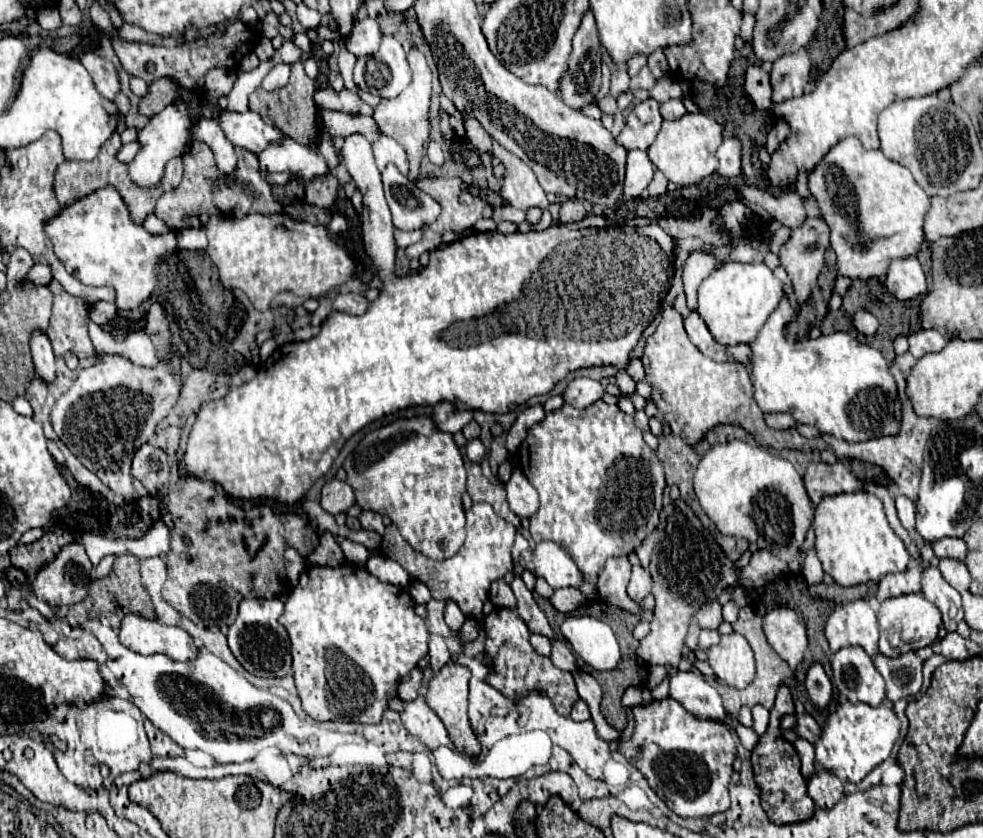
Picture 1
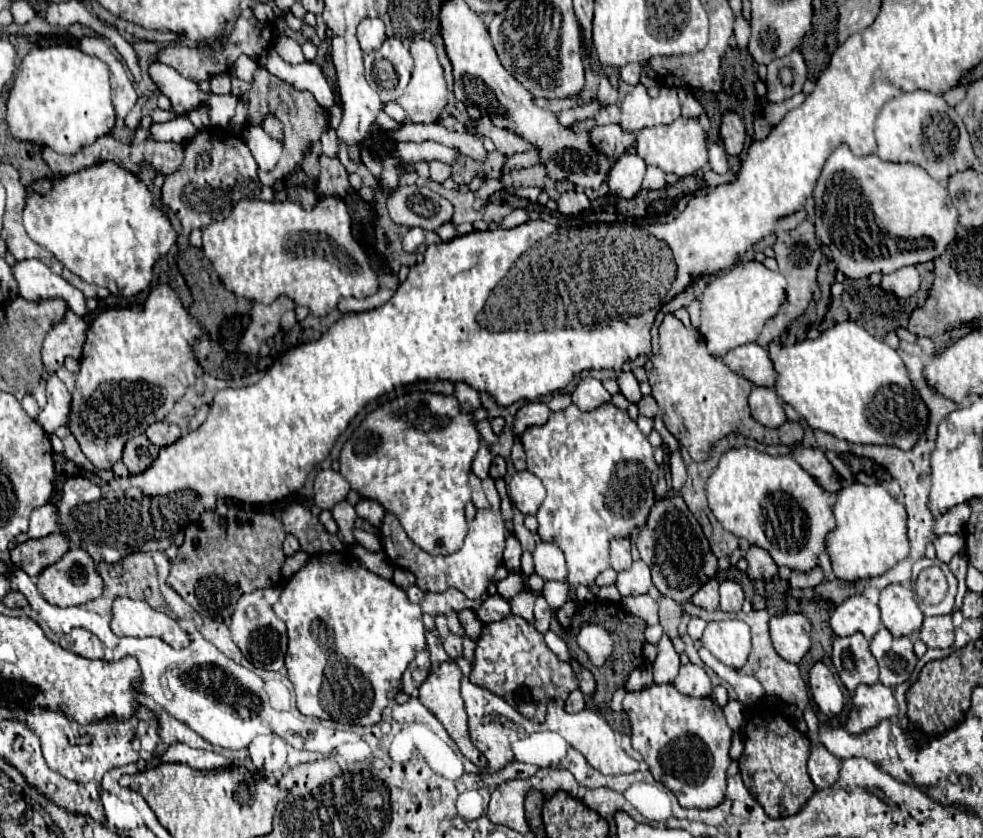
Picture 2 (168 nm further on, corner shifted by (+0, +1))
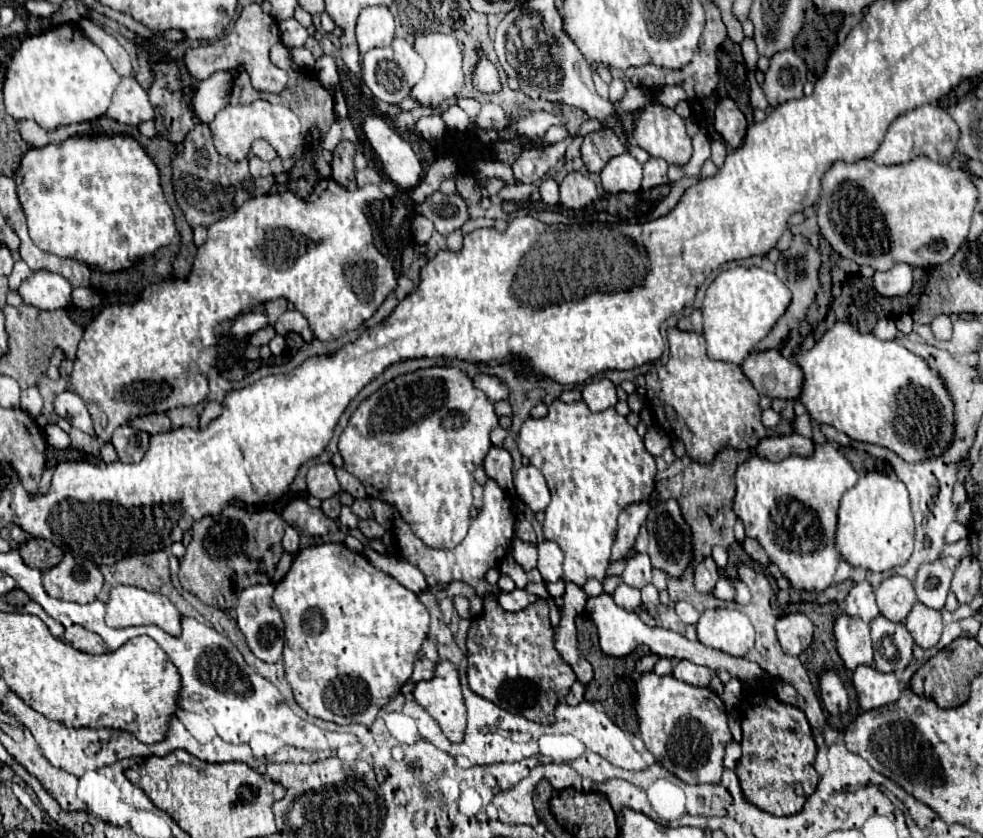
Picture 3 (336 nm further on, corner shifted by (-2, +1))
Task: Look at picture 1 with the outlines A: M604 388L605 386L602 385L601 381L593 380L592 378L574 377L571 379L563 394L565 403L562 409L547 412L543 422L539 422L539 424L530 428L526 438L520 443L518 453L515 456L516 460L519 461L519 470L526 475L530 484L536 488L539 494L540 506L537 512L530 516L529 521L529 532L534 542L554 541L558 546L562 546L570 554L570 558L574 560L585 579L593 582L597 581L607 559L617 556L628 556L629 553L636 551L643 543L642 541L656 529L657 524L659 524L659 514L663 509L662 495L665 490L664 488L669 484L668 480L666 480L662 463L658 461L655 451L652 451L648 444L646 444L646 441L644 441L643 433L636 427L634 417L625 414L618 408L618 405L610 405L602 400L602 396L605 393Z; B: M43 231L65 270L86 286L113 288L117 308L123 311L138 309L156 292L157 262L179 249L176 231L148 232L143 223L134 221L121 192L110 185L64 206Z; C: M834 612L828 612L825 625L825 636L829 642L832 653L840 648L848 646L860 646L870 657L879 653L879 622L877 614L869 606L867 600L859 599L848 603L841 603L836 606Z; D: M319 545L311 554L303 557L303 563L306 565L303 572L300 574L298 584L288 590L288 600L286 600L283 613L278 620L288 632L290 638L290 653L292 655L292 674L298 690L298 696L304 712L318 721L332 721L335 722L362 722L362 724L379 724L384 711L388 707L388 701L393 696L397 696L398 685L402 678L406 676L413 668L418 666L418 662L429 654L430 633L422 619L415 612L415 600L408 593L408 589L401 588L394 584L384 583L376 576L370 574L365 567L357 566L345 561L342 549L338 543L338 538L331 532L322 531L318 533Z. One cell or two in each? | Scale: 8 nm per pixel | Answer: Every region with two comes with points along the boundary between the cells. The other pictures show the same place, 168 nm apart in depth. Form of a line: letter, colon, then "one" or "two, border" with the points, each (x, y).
A: two, border (601, 399), (583, 408), (564, 403)
B: one
C: one
D: two, border (344, 561), (334, 567), (313, 564), (306, 566)

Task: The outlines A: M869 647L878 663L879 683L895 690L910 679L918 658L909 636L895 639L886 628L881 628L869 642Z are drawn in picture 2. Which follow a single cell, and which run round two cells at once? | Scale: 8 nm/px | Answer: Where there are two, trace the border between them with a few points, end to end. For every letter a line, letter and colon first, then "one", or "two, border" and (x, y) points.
A: one

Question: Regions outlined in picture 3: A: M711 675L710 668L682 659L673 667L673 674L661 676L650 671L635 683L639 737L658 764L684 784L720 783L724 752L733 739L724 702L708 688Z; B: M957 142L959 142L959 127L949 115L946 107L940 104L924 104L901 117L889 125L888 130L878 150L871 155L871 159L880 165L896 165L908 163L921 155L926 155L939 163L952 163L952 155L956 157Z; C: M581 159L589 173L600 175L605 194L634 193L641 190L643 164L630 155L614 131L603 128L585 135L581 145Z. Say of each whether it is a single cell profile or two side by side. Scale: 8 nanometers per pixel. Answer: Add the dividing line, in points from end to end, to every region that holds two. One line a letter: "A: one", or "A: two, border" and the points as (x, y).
A: two, border (672, 676), (690, 684), (707, 686)
B: one
C: two, border (626, 150), (616, 154), (601, 169), (599, 174)

